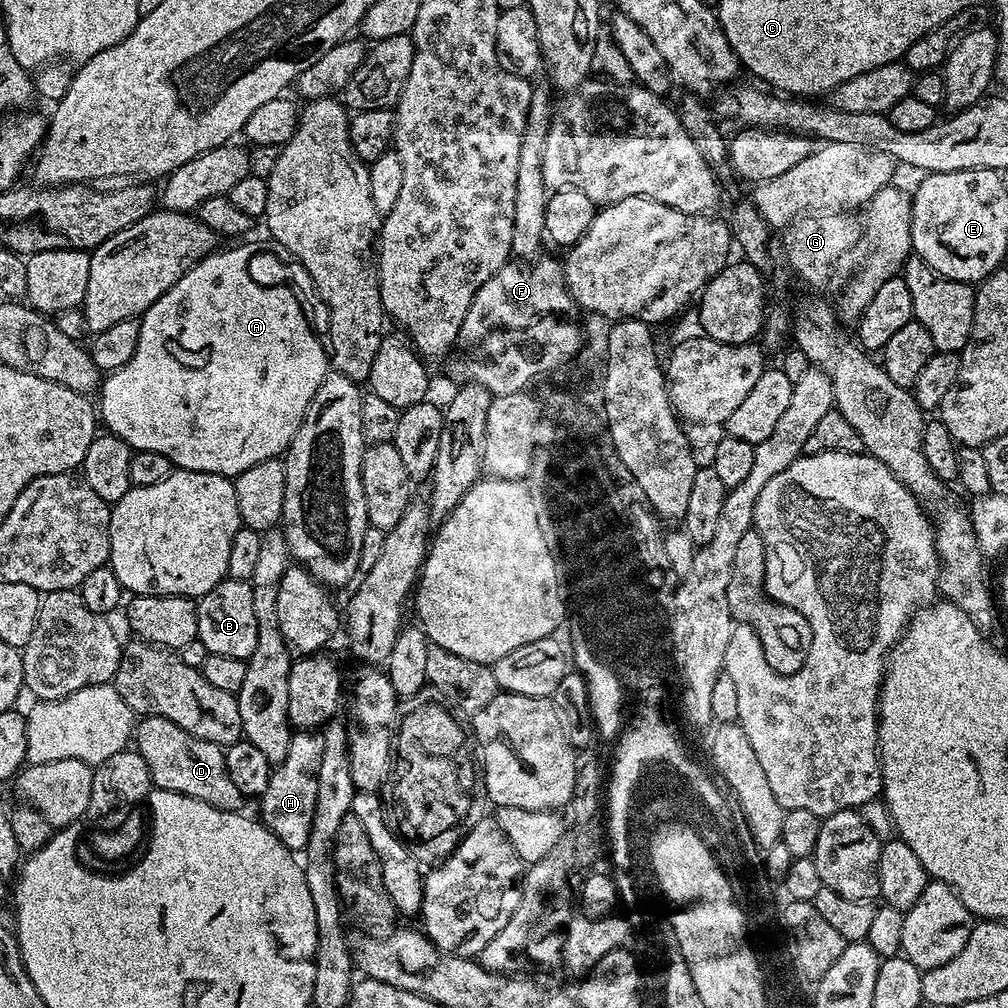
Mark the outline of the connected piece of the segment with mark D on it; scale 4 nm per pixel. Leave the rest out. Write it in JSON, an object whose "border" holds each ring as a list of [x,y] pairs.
{"border":[[[143,717],[134,728],[134,748],[146,758],[155,787],[198,798],[198,802],[206,802],[223,812],[240,812],[246,804],[246,798],[230,779],[230,770],[226,770],[224,748],[182,730],[170,718]]]}

